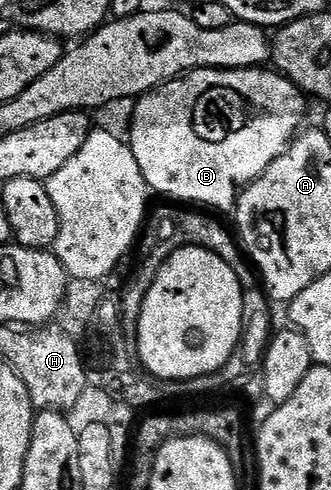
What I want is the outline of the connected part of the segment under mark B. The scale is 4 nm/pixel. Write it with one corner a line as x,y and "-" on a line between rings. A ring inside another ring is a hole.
268,66
198,68
166,81
135,101
136,113
132,116
130,135
132,153
134,158
138,158
138,166
153,193
161,192
172,199
169,201
187,202
208,210
232,210
240,199
240,193
267,170
270,162
287,150
305,127
307,103
309,101
294,82

